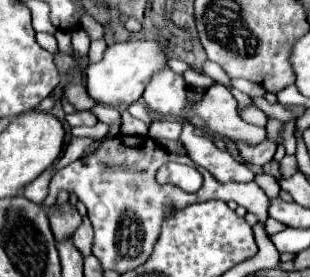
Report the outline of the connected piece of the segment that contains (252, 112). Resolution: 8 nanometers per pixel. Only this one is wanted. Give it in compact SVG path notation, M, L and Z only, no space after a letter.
M253 104L247 106L247 108L239 108L237 112L239 112L239 116L241 116L245 122L249 122L249 124L255 124L255 126L265 126L265 124L267 124L265 112L259 110L259 108L253 106Z

